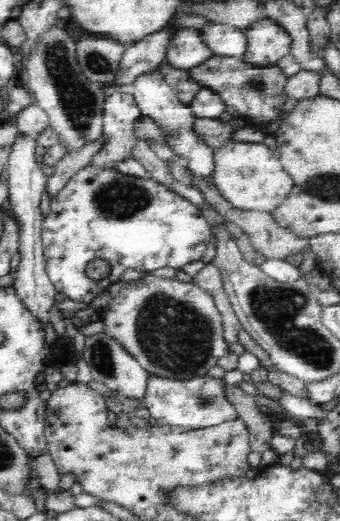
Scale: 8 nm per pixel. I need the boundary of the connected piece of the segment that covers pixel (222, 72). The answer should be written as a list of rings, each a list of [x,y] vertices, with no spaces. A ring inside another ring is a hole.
[[[213,55],[206,58],[204,63],[188,68],[187,75],[201,88],[207,88],[217,94],[226,106],[236,108],[241,117],[255,122],[255,126],[276,119],[280,106],[284,103],[284,100],[281,100],[280,91],[287,78],[279,74],[278,69],[274,66],[257,68],[242,63],[238,57]]]

